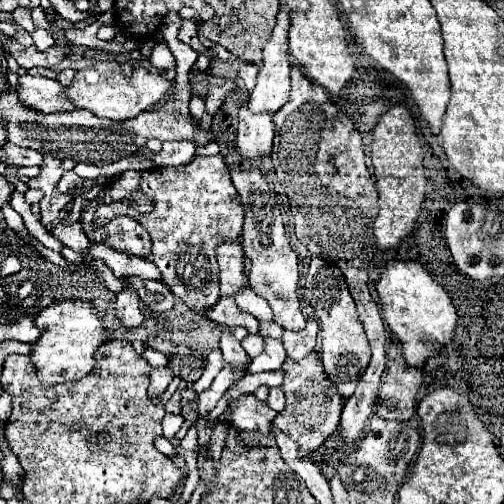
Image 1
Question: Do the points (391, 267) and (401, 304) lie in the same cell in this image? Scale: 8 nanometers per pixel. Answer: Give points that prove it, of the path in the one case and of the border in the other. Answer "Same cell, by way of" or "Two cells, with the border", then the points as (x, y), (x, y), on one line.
Same cell, by way of (393, 286)

